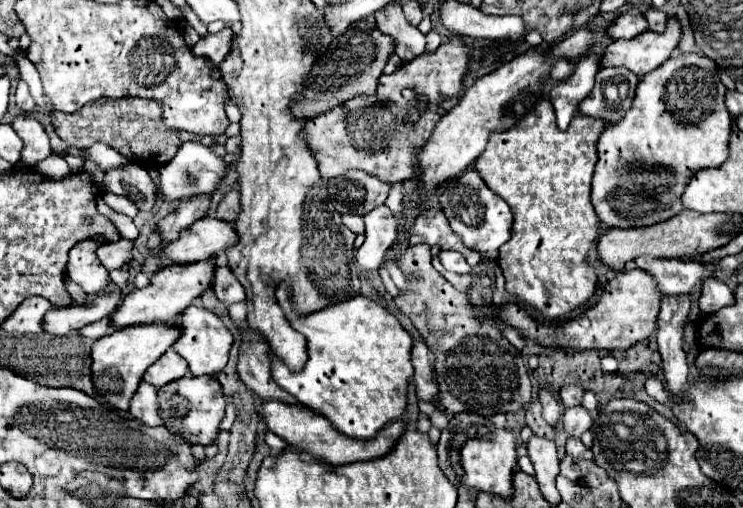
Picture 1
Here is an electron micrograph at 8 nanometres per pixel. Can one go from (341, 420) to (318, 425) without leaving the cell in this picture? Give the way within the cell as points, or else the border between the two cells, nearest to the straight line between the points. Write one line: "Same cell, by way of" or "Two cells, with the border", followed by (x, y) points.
Two cells, with the border (301, 405), (327, 418), (338, 432), (350, 436), (350, 438), (360, 440), (375, 438), (377, 433), (387, 423), (401, 419)

